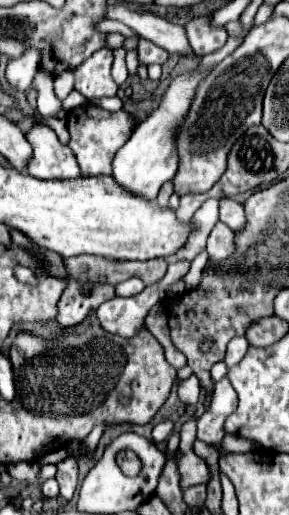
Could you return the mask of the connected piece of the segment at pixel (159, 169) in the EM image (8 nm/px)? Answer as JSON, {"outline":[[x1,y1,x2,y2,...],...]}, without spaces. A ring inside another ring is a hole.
{"outline":[[186,73,180,75,178,79,174,79,170,83,170,87,166,89,160,107,154,109,132,133,132,137,126,141,124,147,118,149,114,161,112,161,112,177,114,181,128,189,130,193,136,193,136,197,144,197,146,201,156,201,156,195,160,191,160,187,170,181,176,173,176,143,174,143,174,131,178,129,180,121,186,117,188,109,190,109,190,101,194,97,194,91,198,87,198,83,206,77,208,73]]}

